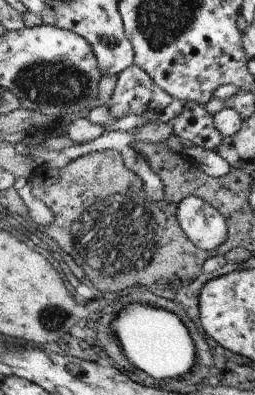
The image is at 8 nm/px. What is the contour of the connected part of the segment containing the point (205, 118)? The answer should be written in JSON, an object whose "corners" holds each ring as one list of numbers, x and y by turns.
{"corners":[[192,100,185,102,184,108,170,121,173,134,176,134,184,144,206,148,206,150,217,151,222,144,222,134,216,128,212,114,204,104]]}

